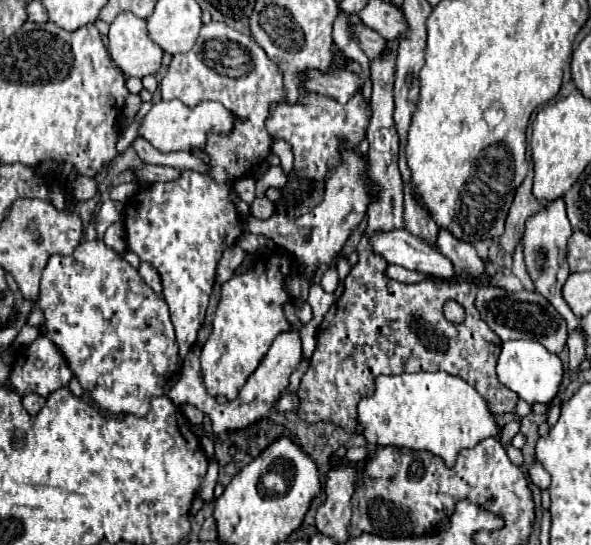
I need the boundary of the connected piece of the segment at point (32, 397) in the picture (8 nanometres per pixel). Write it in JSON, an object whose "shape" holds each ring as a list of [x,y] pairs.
{"shape":[[[28,393],[28,395],[22,397],[22,405],[24,405],[24,409],[26,409],[32,417],[44,407],[44,403],[46,403],[46,399],[40,397],[38,393]]]}

